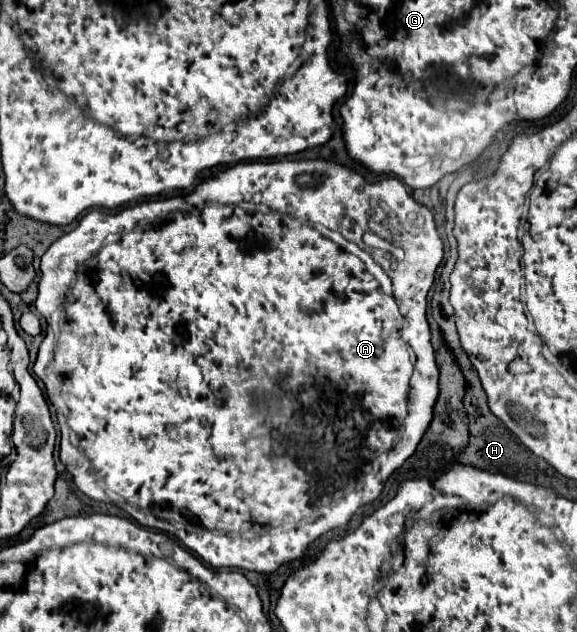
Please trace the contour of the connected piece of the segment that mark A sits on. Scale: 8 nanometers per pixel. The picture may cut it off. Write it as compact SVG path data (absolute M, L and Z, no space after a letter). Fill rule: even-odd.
M283 159L283 161L239 163L239 165L231 167L231 169L223 171L223 173L217 173L215 177L203 181L203 183L201 183L193 193L189 193L187 197L171 197L171 199L145 201L145 203L139 203L139 205L135 205L135 207L123 209L123 211L119 211L119 213L89 211L89 213L79 221L79 225L77 225L71 233L65 233L63 237L59 237L59 239L47 249L47 253L41 257L41 273L43 273L43 275L41 275L41 281L39 281L39 295L37 295L37 301L35 301L37 311L39 311L43 317L51 317L51 315L61 307L61 303L65 301L65 291L67 291L67 287L73 283L73 287L71 287L71 297L69 297L69 301L65 303L65 309L63 309L63 315L61 315L61 335L59 335L59 339L57 338L57 340L52 339L49 335L45 336L40 344L38 356L33 366L35 375L45 383L46 394L50 402L53 403L55 407L59 407L59 405L65 405L65 407L67 407L67 413L61 411L61 413L65 415L67 425L63 425L63 415L57 413L57 417L59 417L59 429L61 429L61 449L59 449L59 459L61 459L61 463L63 463L65 469L73 475L75 485L77 485L87 497L91 497L91 499L95 499L95 501L115 503L117 507L121 507L123 511L127 511L139 525L151 527L151 529L161 529L161 531L165 531L165 533L177 537L187 549L195 551L195 553L197 553L205 563L209 563L211 567L231 567L231 569L245 569L245 571L257 571L257 573L273 573L273 571L277 571L277 569L279 569L281 565L285 565L285 563L291 563L291 561L295 561L295 559L301 559L301 557L305 555L305 551L309 549L309 545L315 543L323 533L333 531L333 529L337 529L337 527L345 527L345 525L349 523L351 515L353 515L359 507L363 507L363 505L375 501L375 499L381 495L381 489L383 489L387 477L393 473L393 469L399 469L399 467L405 463L405 459L409 459L409 457L413 455L417 443L421 441L423 433L427 431L427 427L429 427L429 423L431 423L431 419L433 419L433 405L435 405L437 395L439 395L439 369L437 369L437 363L435 363L435 349L433 349L433 345L431 345L431 329L429 329L429 321L427 321L427 293L429 293L429 289L431 289L431 285L433 285L433 281L435 281L435 271L437 271L437 267L439 267L441 261L443 261L443 253L445 253L445 251L443 251L443 241L441 241L441 235L437 233L437 225L435 225L435 217L433 217L431 209L427 209L425 205L421 205L419 201L415 201L415 199L411 197L411 193L407 191L407 187L403 185L403 181L399 181L397 177L385 177L385 179L379 179L379 181L367 181L363 175L359 175L359 173L353 171L351 167L339 165L339 163L335 163L335 161L325 161L325 159L309 159L309 161L305 161L305 159L301 159L301 161ZM369 217L377 217L377 221L381 221L381 223L393 227L393 243L405 251L403 268L393 269L394 265L392 264L392 259L383 259L383 263L381 263L383 267L381 267L375 259L371 259L371 255L369 255L367 251L363 251L363 249L359 247L359 245L363 245L363 231L369 229L369 225L367 224L367 222L369 223ZM109 233L121 233L121 235L119 235L119 239L117 239L115 243L105 243L103 237L107 237ZM363 263L367 265L367 269L369 269L375 277L365 269ZM333 399L345 399L345 425L343 425L343 421L341 421L339 417L331 417L331 419L329 419L329 415L325 415L325 405L333 403ZM271 415L273 415L273 453L271 453ZM369 415L371 415L371 419L375 421L375 425L379 425L379 429L385 429L385 431L369 431ZM399 423L403 423L403 431L401 431L401 433L399 433L399 429L397 429ZM329 425L331 425L331 475L329 475ZM67 427L69 427L69 431L73 431L73 433L77 435L79 447L83 447L83 452L79 448L75 448L75 445L71 443L71 439L67 441ZM315 445L327 445L327 455L317 453L317 447L315 447ZM305 469L317 469L317 471L315 471L315 477L313 477L309 471L305 471Z

